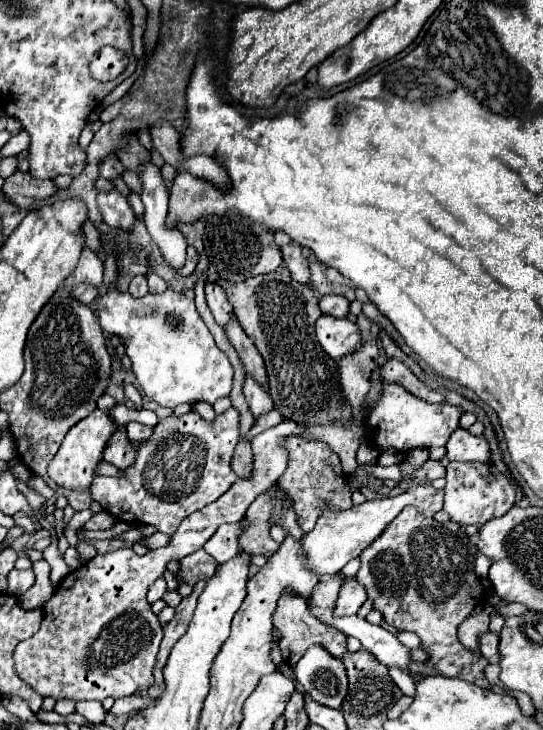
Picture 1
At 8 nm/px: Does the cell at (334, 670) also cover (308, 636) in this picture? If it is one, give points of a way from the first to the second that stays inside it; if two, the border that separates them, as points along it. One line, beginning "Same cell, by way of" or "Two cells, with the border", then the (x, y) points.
Two cells, with the border (293, 669), (300, 661), (300, 658), (305, 656), (308, 648), (315, 645), (327, 650), (335, 659), (343, 660)

